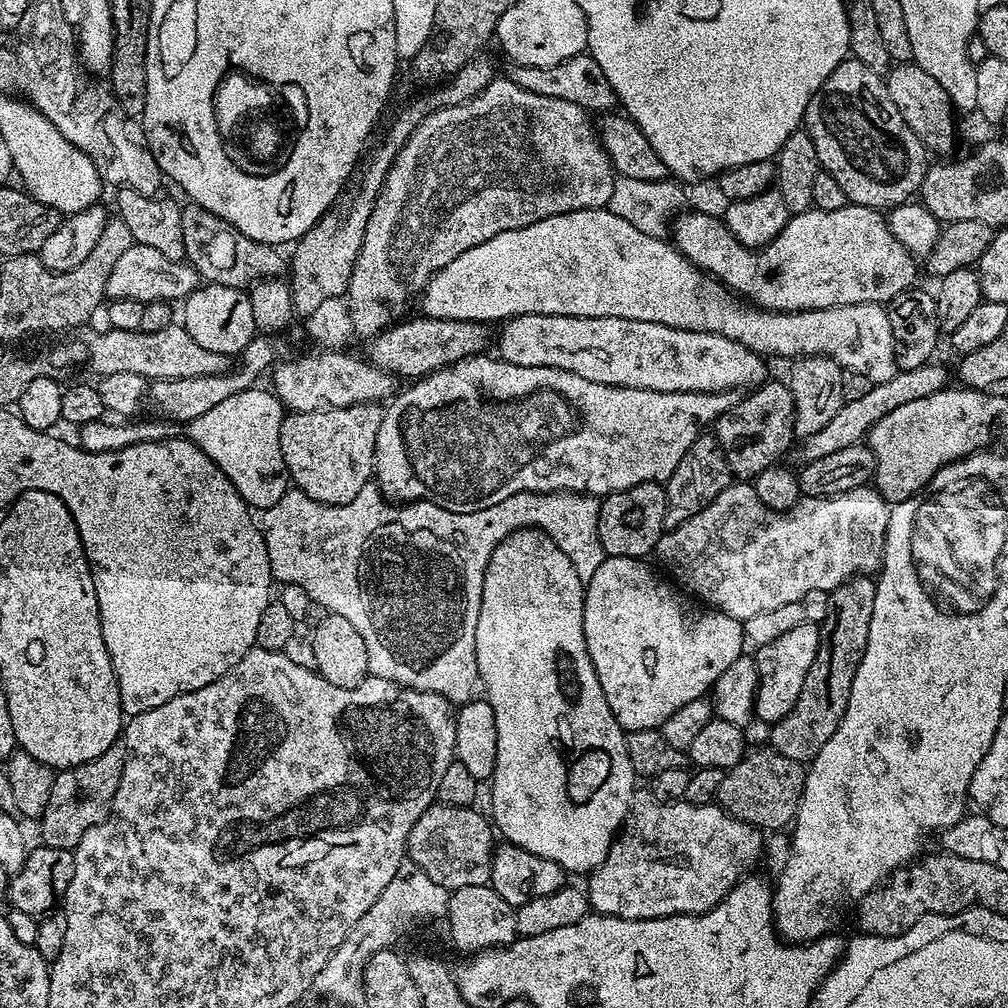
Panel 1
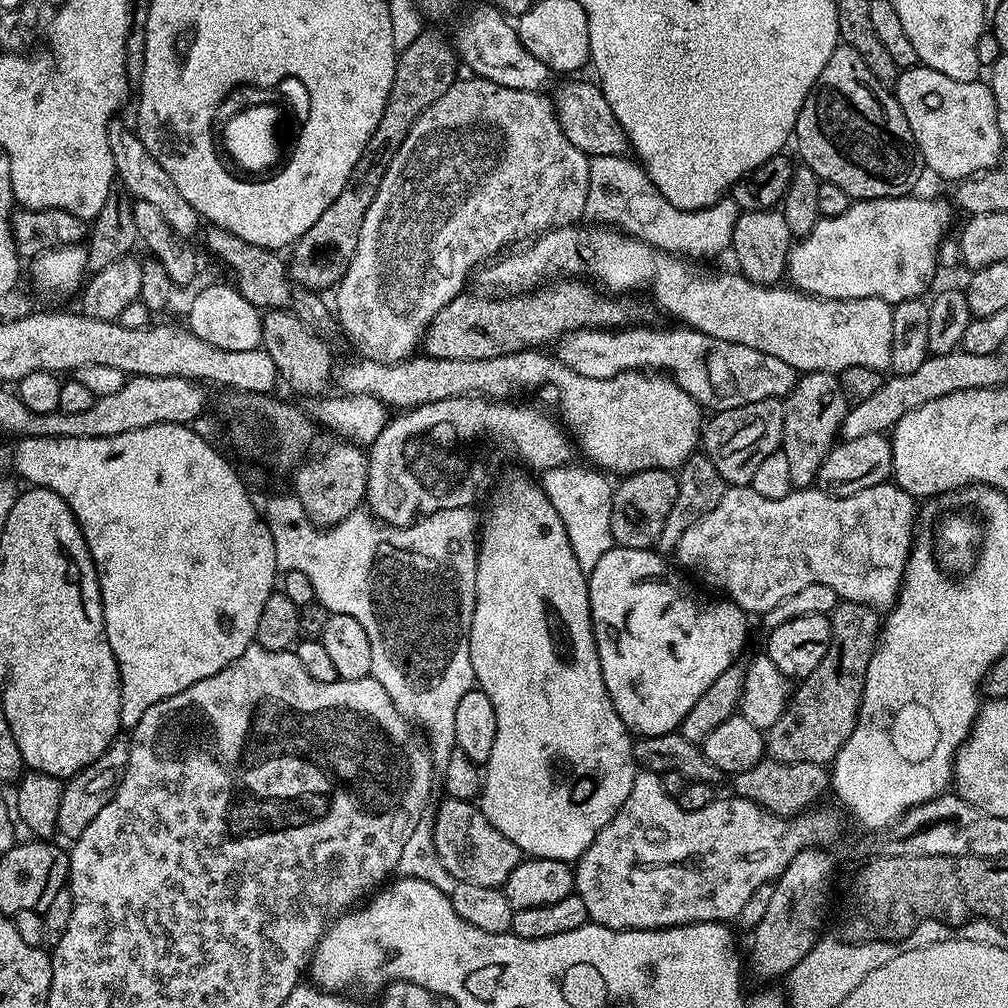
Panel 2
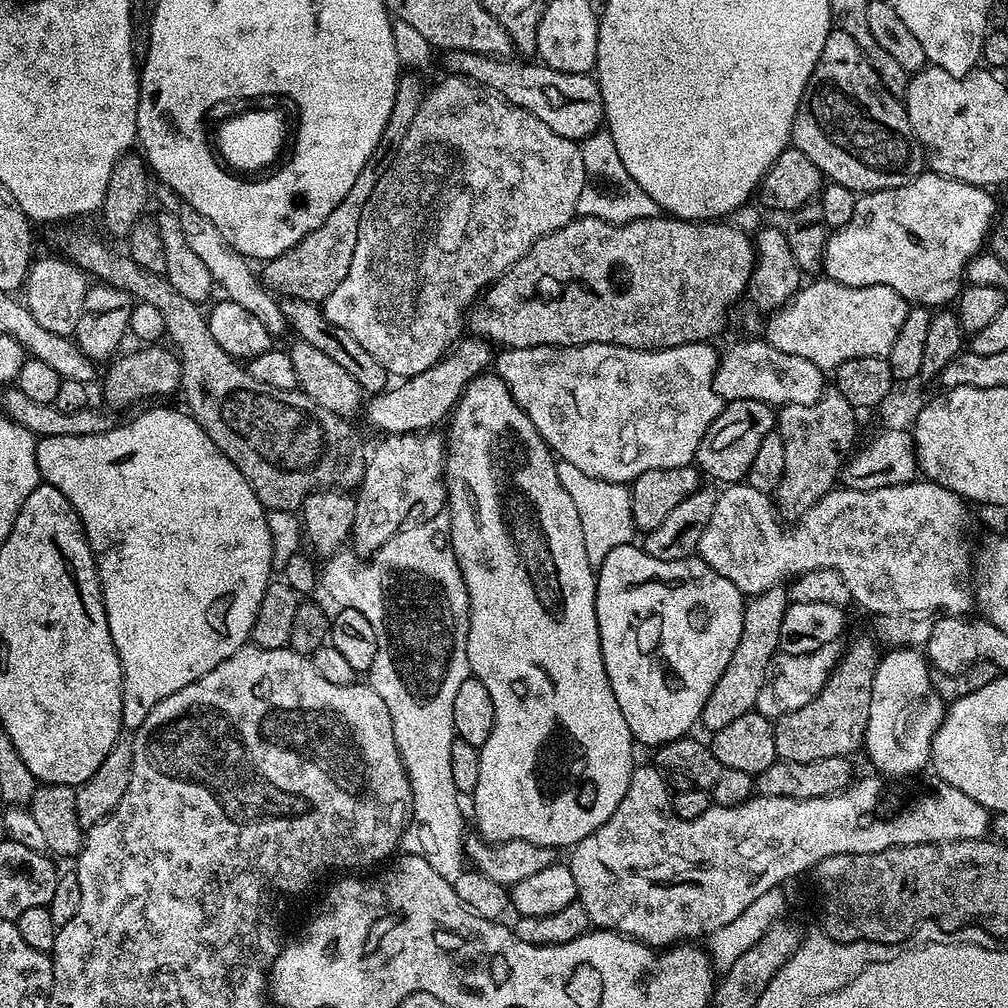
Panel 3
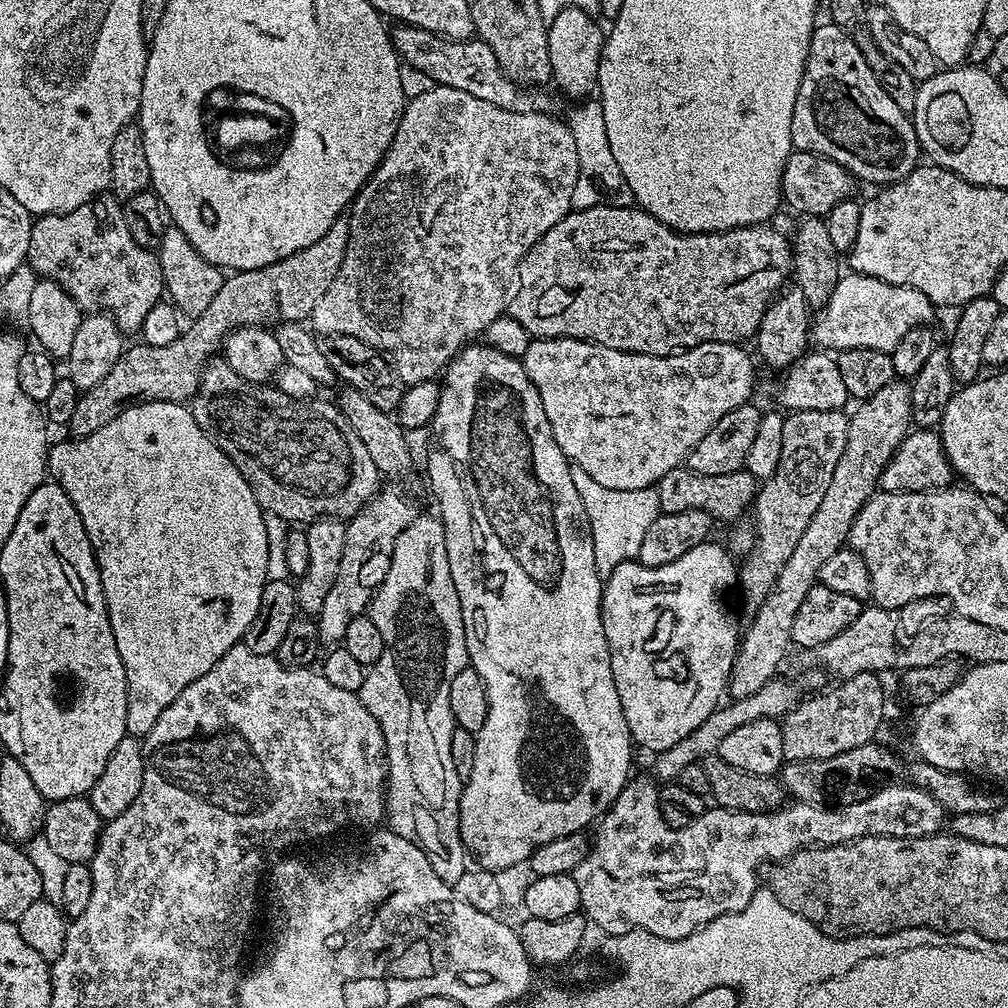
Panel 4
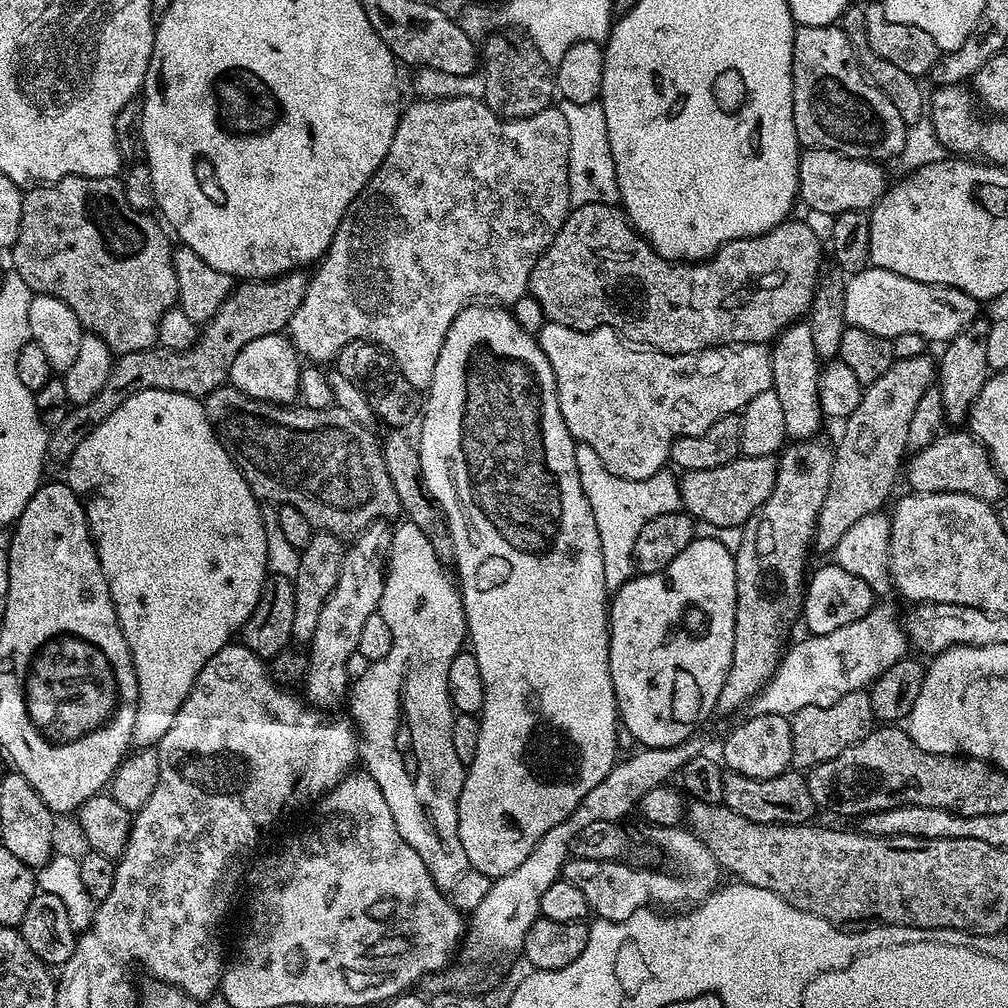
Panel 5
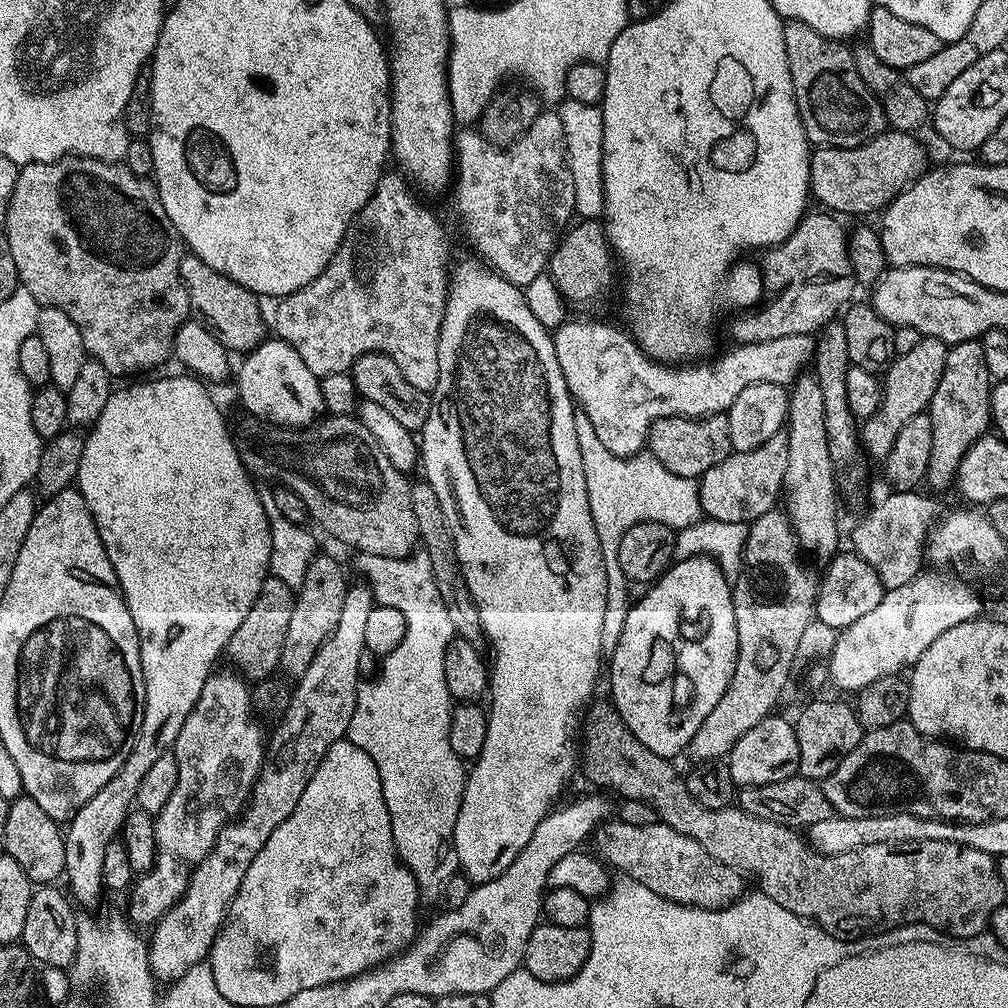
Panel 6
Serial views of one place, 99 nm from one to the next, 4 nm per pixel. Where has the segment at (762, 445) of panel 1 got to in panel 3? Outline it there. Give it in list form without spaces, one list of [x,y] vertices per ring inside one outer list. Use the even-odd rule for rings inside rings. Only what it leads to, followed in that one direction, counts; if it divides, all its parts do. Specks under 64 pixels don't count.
[[[729,400],[721,411],[719,418],[712,423],[710,430],[702,438],[696,451],[695,467],[705,477],[721,480],[721,485],[739,484],[750,470],[750,462],[758,455],[766,434],[774,431],[778,416],[773,405],[763,404],[757,400]]]

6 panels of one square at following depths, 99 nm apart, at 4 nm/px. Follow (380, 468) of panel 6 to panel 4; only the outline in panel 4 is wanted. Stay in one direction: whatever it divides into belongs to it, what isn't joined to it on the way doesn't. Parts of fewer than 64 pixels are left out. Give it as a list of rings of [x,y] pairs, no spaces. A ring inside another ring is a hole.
[[[216,358],[204,369],[196,395],[190,407],[198,426],[238,466],[242,478],[254,490],[261,508],[270,514],[278,514],[287,522],[304,520],[311,522],[321,516],[351,518],[362,510],[381,491],[382,477],[378,466],[370,459],[370,450],[362,446],[354,426],[340,413],[335,403],[327,404],[321,398],[295,400],[290,394],[282,394],[275,386],[261,386],[246,382],[230,370],[228,361]]]

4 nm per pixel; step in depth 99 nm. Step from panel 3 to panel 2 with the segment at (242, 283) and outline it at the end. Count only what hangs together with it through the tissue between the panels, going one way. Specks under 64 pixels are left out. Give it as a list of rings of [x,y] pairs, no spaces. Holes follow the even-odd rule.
[[[114,120],[108,127],[108,137],[110,138],[110,150],[114,156],[115,170],[117,179],[128,192],[136,200],[142,200],[153,203],[159,211],[162,218],[165,219],[174,232],[184,239],[193,239],[193,235],[199,233],[202,226],[202,218],[197,211],[182,197],[178,188],[170,179],[170,174],[166,174],[166,170],[162,169],[158,160],[150,154],[146,146],[142,142],[133,129],[128,129],[119,122]]]

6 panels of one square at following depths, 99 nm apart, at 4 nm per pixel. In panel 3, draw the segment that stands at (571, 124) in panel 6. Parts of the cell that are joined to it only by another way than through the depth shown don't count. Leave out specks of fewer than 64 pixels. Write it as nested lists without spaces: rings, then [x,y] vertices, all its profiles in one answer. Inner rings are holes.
[[[607,130],[591,132],[584,140],[579,141],[582,154],[582,166],[586,170],[584,189],[578,198],[577,216],[589,216],[605,220],[607,224],[625,224],[642,218],[657,215],[658,209],[654,198],[630,178],[626,166],[622,166],[622,158],[618,158],[618,150],[614,147],[614,138]]]

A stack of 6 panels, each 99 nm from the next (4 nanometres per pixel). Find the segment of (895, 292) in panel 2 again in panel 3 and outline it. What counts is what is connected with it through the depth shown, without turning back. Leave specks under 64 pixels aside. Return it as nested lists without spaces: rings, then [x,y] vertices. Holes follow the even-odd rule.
[[[925,170],[920,175],[915,176],[910,182],[906,182],[906,186],[887,188],[886,190],[878,190],[877,192],[865,192],[857,195],[856,205],[854,206],[854,218],[850,218],[850,222],[846,222],[846,226],[835,229],[828,237],[828,245],[824,251],[823,267],[827,279],[837,280],[839,284],[845,284],[846,286],[890,286],[890,290],[902,294],[904,300],[916,306],[933,306],[932,304],[940,304],[936,306],[951,305],[962,291],[962,285],[966,280],[965,272],[967,264],[979,255],[985,245],[989,243],[992,225],[996,222],[998,203],[996,204],[995,198],[988,192],[991,191],[979,184],[967,184],[961,180],[955,180],[949,176]]]

